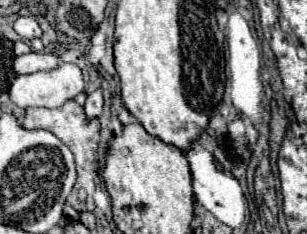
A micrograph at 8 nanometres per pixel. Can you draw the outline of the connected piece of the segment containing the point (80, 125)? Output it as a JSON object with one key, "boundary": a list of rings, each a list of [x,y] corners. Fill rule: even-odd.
{"boundary":[[[67,100],[61,108],[55,108],[55,110],[49,110],[49,108],[29,108],[25,118],[23,118],[23,126],[27,130],[33,130],[33,128],[45,128],[45,130],[51,130],[59,140],[63,140],[71,152],[75,154],[75,164],[77,164],[77,182],[73,186],[73,192],[69,194],[67,202],[83,212],[83,210],[93,210],[95,204],[93,204],[93,192],[95,192],[95,182],[93,182],[93,172],[95,172],[95,160],[97,160],[97,146],[99,146],[99,120],[91,120],[87,122],[85,120],[85,114],[83,114],[83,106],[79,106],[75,100]],[[81,192],[85,192],[85,198],[81,200]]]}

